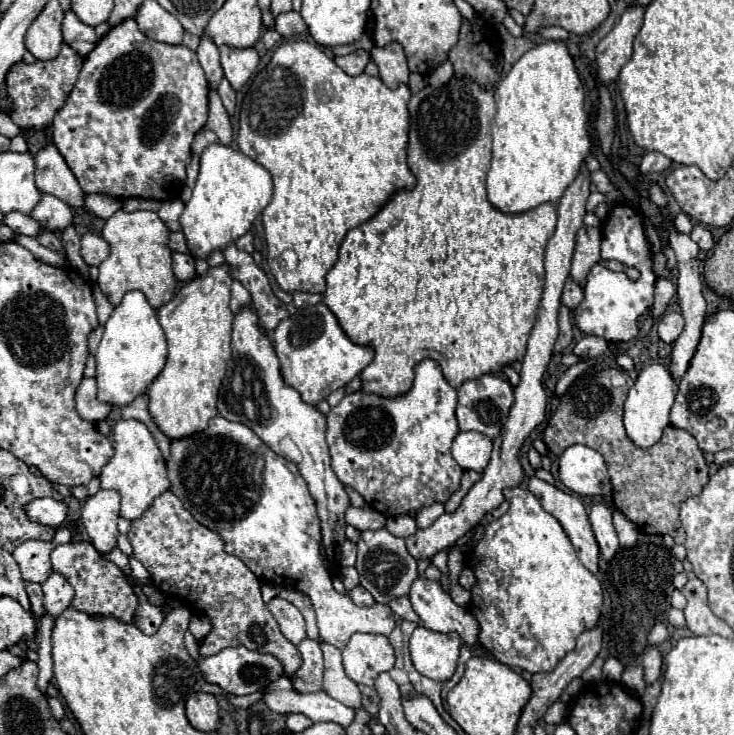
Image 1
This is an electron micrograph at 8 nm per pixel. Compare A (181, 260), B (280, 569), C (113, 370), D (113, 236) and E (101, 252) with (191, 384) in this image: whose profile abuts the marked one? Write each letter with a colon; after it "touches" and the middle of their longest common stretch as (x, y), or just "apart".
A: touches (189, 281)
B: touches (197, 431)
C: touches (167, 351)
D: touches (170, 300)
E: apart

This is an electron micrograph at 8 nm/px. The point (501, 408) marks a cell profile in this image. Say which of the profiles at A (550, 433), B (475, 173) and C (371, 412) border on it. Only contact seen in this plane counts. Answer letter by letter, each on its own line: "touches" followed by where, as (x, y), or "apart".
A: apart
B: touches (477, 377)
C: touches (455, 410)

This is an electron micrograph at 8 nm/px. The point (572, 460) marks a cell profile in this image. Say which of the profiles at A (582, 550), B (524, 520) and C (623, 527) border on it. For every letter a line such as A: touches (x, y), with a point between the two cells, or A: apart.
A: touches (577, 495)
B: apart
C: apart

